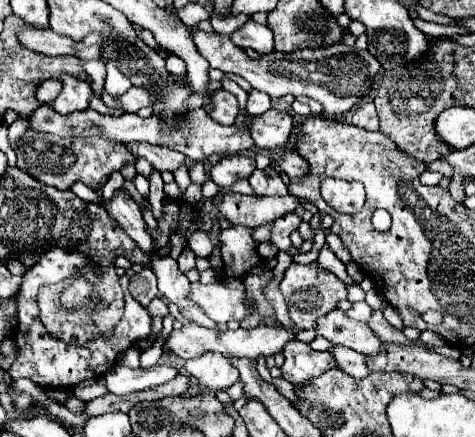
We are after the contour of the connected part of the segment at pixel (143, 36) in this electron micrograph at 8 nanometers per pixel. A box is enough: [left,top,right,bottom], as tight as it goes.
[133,24,158,49]

